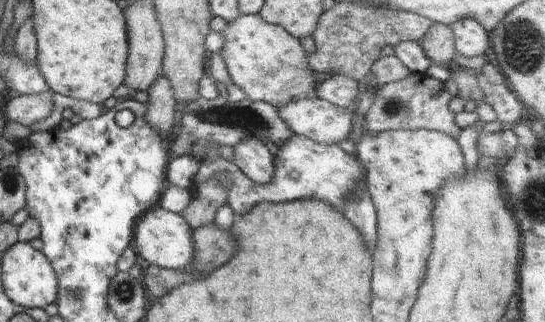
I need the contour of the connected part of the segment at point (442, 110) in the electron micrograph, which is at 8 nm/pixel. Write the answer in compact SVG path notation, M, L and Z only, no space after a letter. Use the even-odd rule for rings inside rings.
M416 70L403 80L382 87L377 89L375 102L365 116L365 125L372 133L393 129L429 129L448 134L457 140L462 130L453 121L456 114L448 105L452 96L443 82L423 70Z

